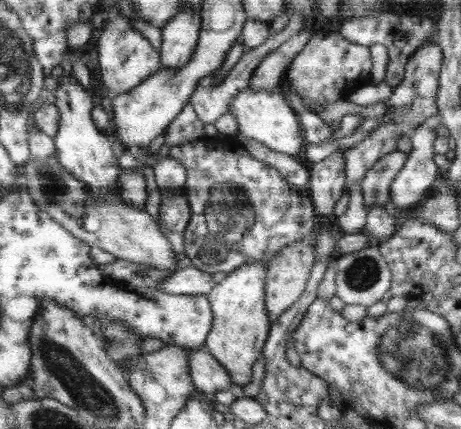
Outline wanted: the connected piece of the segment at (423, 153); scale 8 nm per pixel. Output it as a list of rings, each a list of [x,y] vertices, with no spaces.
[[[436,115],[430,117],[424,124],[421,124],[411,136],[412,151],[408,154],[404,166],[400,172],[396,174],[392,183],[390,183],[389,199],[394,203],[394,207],[398,210],[404,210],[414,207],[420,201],[424,201],[427,195],[434,192],[434,184],[441,178],[441,173],[434,163],[432,150],[428,149],[428,145],[435,139],[436,132],[442,124],[441,118]]]

